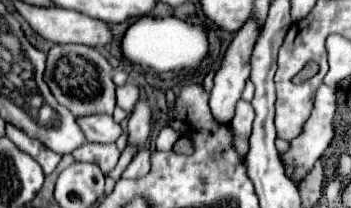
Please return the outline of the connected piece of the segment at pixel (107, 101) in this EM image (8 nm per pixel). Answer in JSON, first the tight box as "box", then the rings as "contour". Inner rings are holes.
{"box":[43,44,115,118],"contour":[[[55,44],[47,52],[47,68],[43,74],[51,94],[57,102],[73,112],[75,118],[93,114],[113,114],[115,108],[115,84],[113,66],[109,60],[91,46],[81,44]]]}

